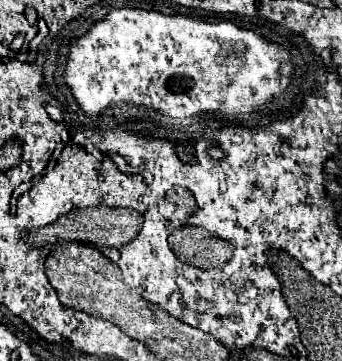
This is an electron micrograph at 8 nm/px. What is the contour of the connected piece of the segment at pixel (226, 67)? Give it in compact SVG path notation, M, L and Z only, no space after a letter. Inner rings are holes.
M113 9L113 11L109 11L109 15L103 21L97 21L83 37L79 37L79 39L75 39L71 43L69 53L67 53L65 81L71 87L71 91L73 91L75 99L77 99L77 103L81 105L81 109L91 119L97 119L103 109L107 109L109 105L119 103L119 101L127 101L127 103L135 103L135 105L147 105L147 107L157 109L161 115L175 117L175 119L197 117L199 113L205 113L205 111L217 111L217 113L227 113L227 115L239 115L239 113L243 113L245 115L245 113L259 111L259 107L263 107L267 101L271 101L273 97L285 93L285 89L289 85L291 71L293 71L293 67L289 65L289 59L291 59L289 51L285 51L279 45L275 45L271 41L265 41L257 33L253 33L249 29L241 29L241 27L229 23L229 21L223 21L223 23L207 23L207 21L193 19L193 17L181 17L181 15L167 17L167 15L161 15L161 13L155 13L155 11L143 11L143 9Z

